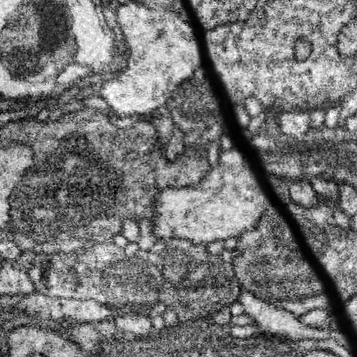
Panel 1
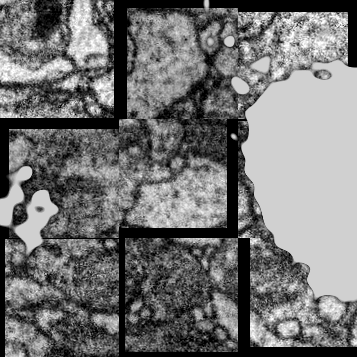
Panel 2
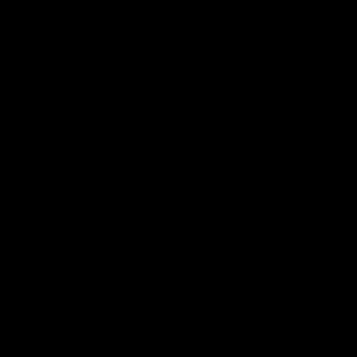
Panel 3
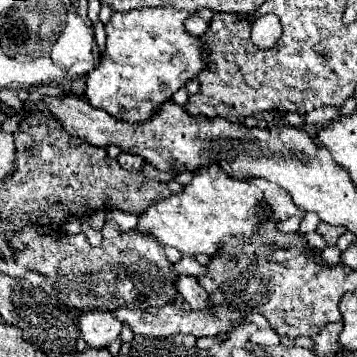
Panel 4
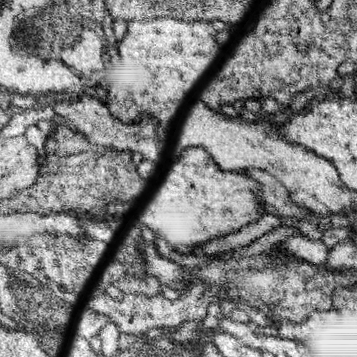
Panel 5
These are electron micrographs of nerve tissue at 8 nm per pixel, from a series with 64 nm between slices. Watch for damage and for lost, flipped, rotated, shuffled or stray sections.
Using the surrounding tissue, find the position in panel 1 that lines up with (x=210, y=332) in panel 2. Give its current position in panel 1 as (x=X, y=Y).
(x=239, y=330)

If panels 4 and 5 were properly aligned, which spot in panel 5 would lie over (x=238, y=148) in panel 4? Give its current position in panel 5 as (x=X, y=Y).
(x=220, y=137)

